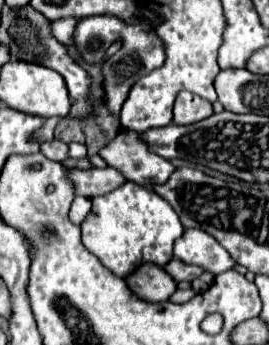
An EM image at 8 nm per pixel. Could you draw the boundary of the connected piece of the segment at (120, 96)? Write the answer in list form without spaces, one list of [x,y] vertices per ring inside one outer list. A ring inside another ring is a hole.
[[[113,18],[113,36],[121,38],[123,40],[123,46],[117,54],[113,54],[111,58],[107,58],[103,64],[101,64],[101,74],[103,74],[103,102],[107,106],[107,110],[113,114],[113,116],[119,116],[121,112],[121,104],[127,100],[127,94],[131,90],[131,86],[145,74],[149,74],[151,70],[159,68],[165,60],[165,52],[163,52],[163,44],[161,40],[155,36],[155,32],[151,28],[143,28],[143,26],[137,26],[137,28],[129,28],[125,26],[119,18]]]

